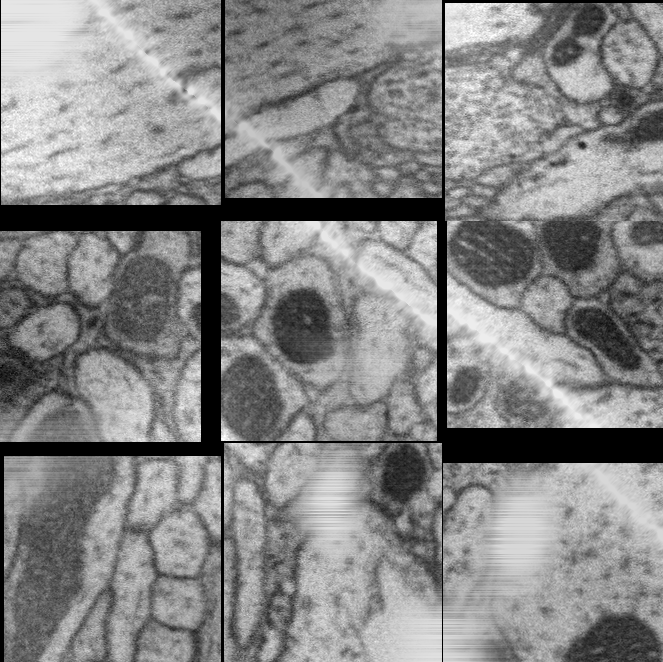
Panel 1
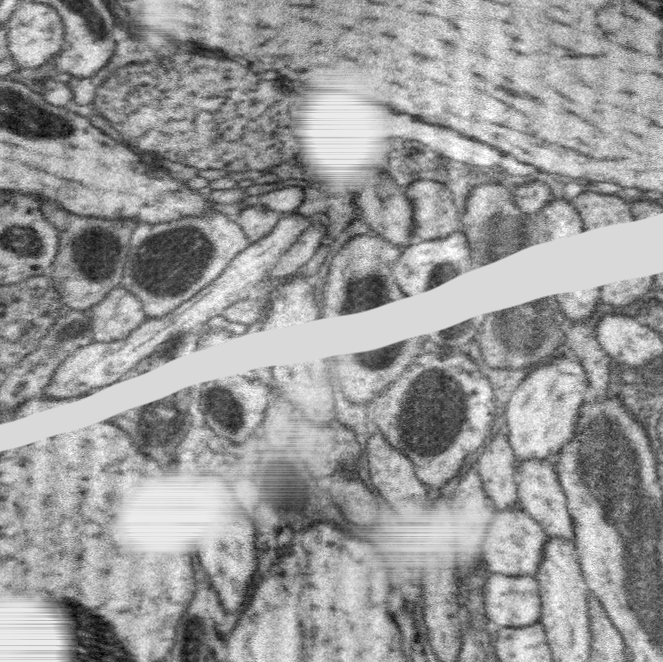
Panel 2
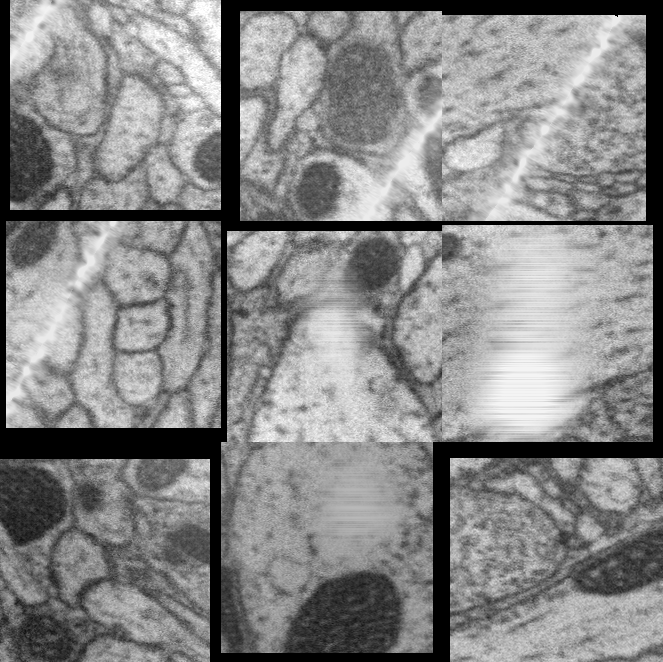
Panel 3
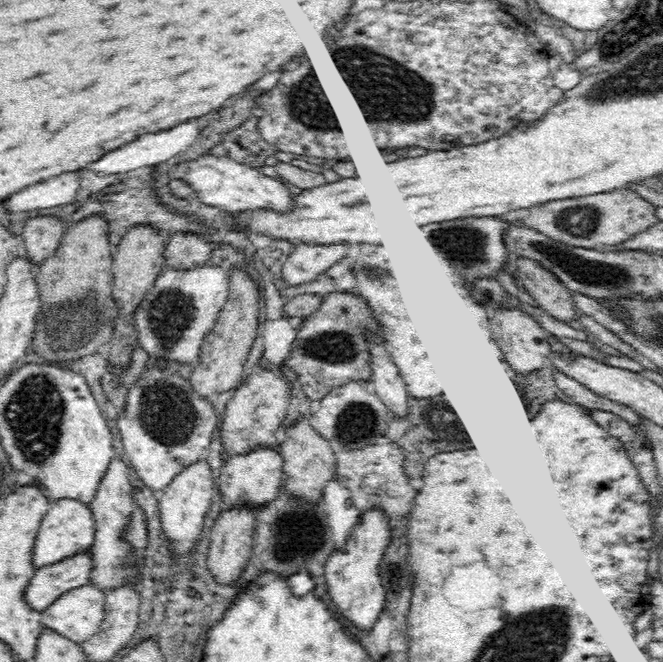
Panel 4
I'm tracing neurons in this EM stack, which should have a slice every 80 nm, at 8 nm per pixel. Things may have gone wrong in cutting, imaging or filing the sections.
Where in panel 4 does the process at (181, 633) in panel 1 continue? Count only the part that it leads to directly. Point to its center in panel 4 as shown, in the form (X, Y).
(75, 615)

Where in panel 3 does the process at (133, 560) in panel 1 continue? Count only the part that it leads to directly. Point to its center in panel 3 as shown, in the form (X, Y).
(93, 388)

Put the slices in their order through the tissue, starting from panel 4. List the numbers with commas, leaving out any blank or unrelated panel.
4, 3, 2, 1

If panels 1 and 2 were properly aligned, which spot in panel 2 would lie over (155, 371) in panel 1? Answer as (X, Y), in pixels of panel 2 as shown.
(500, 374)

